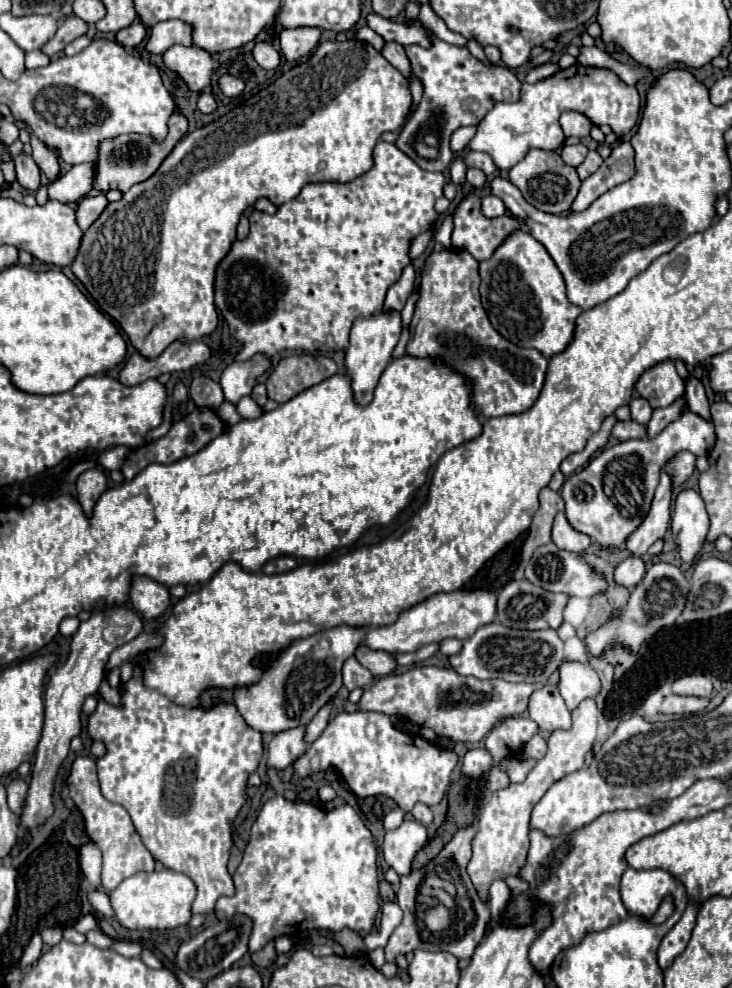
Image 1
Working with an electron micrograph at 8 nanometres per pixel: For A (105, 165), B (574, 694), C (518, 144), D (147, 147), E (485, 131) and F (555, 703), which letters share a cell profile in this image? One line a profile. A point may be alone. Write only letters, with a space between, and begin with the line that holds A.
A D
B
C E
F

